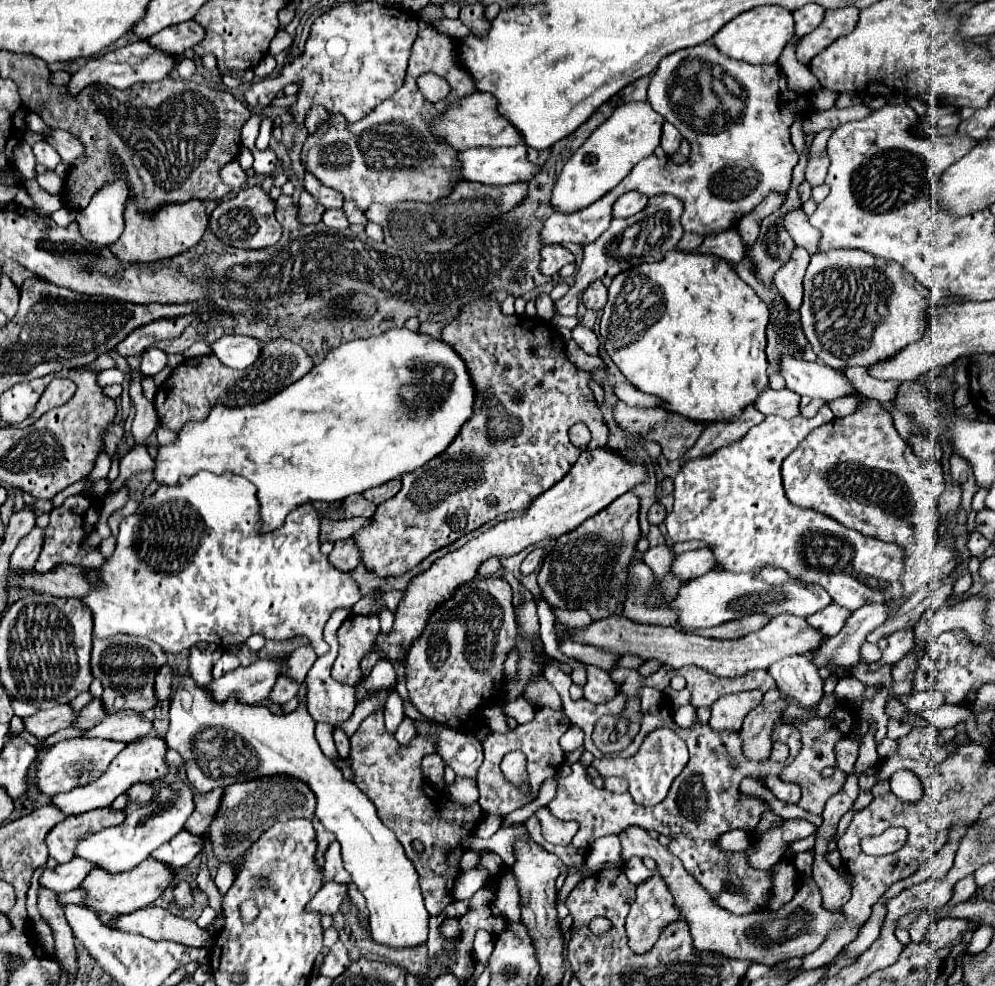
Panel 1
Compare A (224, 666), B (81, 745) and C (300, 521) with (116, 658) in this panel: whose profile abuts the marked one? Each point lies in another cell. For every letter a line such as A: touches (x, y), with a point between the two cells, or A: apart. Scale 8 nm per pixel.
A: apart
B: apart
C: touches (132, 635)

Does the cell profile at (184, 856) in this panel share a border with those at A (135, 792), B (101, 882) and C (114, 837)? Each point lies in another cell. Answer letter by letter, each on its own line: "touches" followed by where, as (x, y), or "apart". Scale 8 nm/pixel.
A: apart
B: touches (164, 862)
C: touches (167, 841)

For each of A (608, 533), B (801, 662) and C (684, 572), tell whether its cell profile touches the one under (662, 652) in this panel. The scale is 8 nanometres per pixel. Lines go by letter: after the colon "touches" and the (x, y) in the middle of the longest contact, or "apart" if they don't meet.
A: touches (607, 616)
B: touches (786, 657)
C: apart

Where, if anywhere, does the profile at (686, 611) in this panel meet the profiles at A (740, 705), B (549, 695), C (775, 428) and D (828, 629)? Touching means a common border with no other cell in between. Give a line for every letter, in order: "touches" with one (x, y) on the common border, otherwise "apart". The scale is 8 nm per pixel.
A: apart
B: apart
C: touches (786, 572)
D: touches (818, 611)

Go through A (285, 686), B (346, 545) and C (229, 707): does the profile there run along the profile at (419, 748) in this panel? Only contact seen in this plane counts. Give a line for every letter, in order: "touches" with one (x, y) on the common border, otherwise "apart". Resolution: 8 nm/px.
A: apart
B: apart
C: touches (399, 843)

